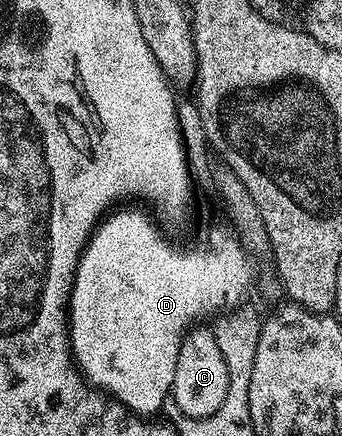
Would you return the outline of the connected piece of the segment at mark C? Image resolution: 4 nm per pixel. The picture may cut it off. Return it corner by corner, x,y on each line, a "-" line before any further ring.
205,325
194,326
182,336
170,391
171,401
175,403
179,415
188,419
206,419
213,416
222,408
230,389
230,371
227,369
220,338
201,326

